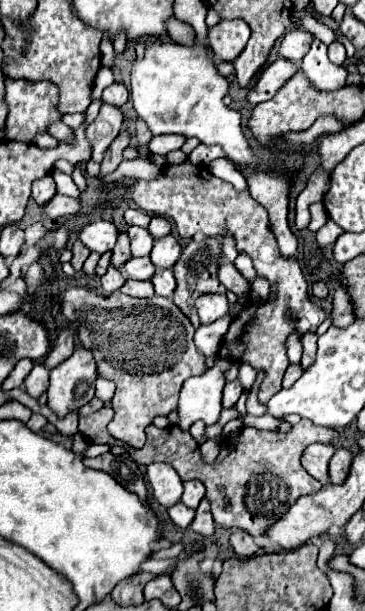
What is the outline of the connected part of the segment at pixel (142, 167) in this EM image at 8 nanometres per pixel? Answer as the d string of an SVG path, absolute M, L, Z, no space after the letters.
M146 158L123 160L111 176L101 176L103 182L115 182L122 178L151 180L163 172L163 167L151 163Z

